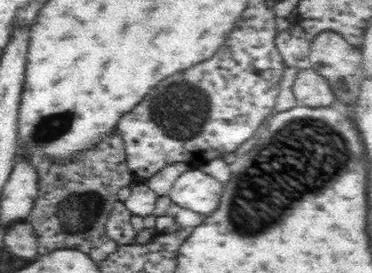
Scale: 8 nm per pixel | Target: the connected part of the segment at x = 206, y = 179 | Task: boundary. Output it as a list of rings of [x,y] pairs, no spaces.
[[[192,166],[182,173],[173,183],[169,197],[180,207],[208,215],[219,206],[224,185],[198,169]]]

